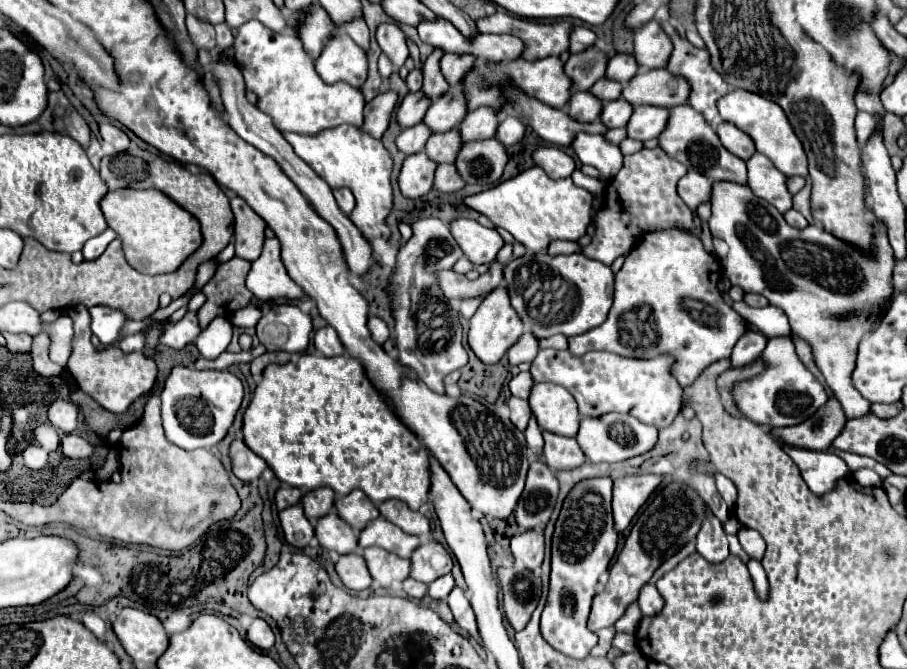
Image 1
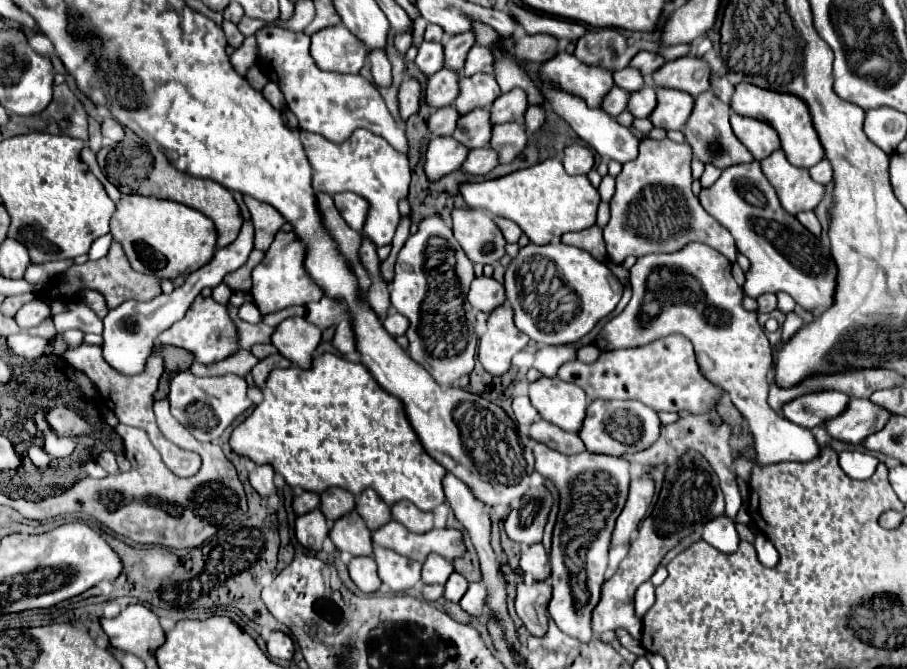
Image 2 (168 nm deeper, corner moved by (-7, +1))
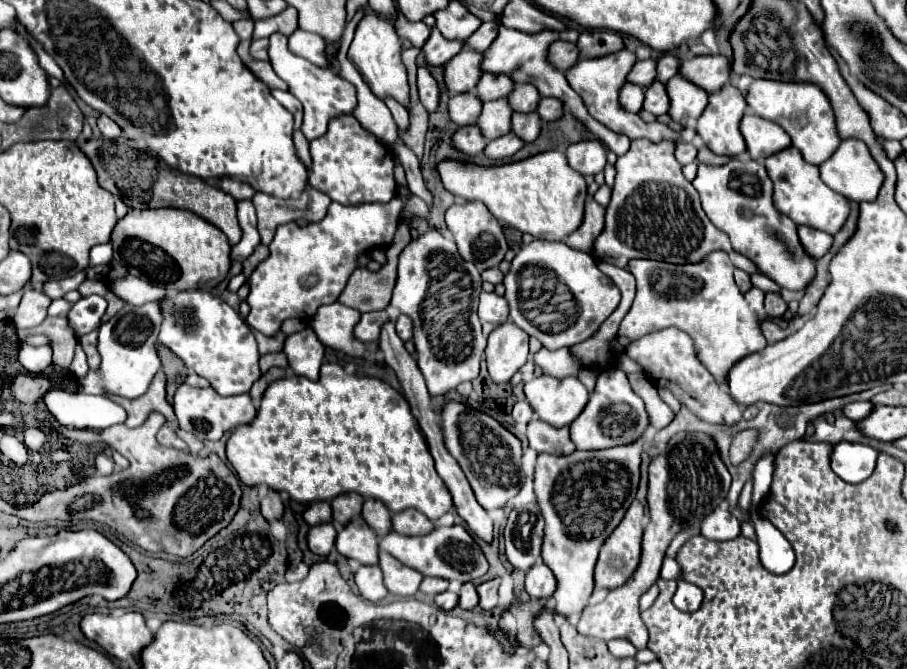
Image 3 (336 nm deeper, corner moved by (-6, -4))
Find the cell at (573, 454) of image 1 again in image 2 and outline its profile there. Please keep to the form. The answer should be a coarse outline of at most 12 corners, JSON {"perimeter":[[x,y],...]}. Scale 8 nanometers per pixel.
{"perimeter":[[547,420],[533,422],[529,436],[561,454],[579,454],[585,444]]}

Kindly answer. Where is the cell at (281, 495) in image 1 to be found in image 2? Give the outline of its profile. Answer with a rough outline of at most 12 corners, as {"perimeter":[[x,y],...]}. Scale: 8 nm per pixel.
{"perimeter":[[301,492],[293,500],[297,516],[319,508],[319,494]]}

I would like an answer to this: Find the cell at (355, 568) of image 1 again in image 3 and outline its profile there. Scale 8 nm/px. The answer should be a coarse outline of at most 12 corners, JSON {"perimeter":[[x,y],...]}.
{"perimeter":[[362,565],[354,573],[360,595],[380,601],[388,595],[378,565]]}

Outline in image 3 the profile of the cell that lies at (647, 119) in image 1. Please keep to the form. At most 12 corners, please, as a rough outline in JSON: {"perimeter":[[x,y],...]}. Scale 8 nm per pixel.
{"perimeter":[[678,75],[666,81],[672,121],[696,123],[706,91]]}

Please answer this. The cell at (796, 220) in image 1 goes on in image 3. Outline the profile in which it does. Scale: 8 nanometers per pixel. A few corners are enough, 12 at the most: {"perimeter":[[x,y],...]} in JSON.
{"perimeter":[[798,227],[800,241],[820,259],[832,245],[832,235],[814,227]]}

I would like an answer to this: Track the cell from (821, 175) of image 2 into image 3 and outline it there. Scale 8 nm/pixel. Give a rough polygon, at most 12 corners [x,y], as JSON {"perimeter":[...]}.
{"perimeter":[[842,141],[820,163],[822,181],[846,199],[874,201],[882,171],[868,147]]}

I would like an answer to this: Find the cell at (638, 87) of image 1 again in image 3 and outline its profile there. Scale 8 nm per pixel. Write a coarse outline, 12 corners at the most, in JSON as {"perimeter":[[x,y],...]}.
{"perimeter":[[722,55],[684,59],[678,73],[706,93],[730,79]]}

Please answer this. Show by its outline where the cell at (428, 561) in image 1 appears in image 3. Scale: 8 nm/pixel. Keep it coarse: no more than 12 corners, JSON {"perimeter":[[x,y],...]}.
{"perimeter":[[424,577],[420,591],[438,595],[450,585],[442,577]]}

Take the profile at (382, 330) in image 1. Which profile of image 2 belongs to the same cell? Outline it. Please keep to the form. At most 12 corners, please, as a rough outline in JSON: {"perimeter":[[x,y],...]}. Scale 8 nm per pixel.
{"perimeter":[[389,314],[383,326],[393,338],[407,332],[403,314]]}

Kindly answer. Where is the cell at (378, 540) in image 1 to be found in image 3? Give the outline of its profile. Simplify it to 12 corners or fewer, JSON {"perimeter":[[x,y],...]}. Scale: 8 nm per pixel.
{"perimeter":[[462,525],[390,531],[380,549],[422,575],[466,583],[488,571]]}

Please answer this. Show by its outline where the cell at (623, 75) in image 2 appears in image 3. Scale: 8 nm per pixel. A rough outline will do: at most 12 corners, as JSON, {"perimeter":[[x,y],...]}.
{"perimeter":[[638,59],[634,71],[626,75],[626,83],[642,83],[654,81],[654,59]]}

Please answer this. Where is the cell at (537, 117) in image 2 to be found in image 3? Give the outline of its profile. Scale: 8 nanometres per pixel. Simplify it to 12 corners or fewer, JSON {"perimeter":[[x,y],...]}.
{"perimeter":[[542,99],[536,113],[542,121],[556,121],[564,107],[558,99]]}

